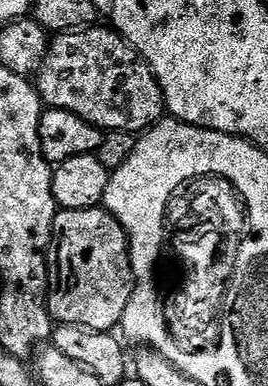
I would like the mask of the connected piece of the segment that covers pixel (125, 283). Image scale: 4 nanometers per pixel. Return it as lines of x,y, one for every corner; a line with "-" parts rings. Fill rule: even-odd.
101,206
92,209
59,210
54,217
50,234
49,250
52,258
48,263
48,290
46,310
55,324
68,327
83,327
89,331
113,332
128,309
132,297
132,272
130,269
130,244
126,231
114,215

